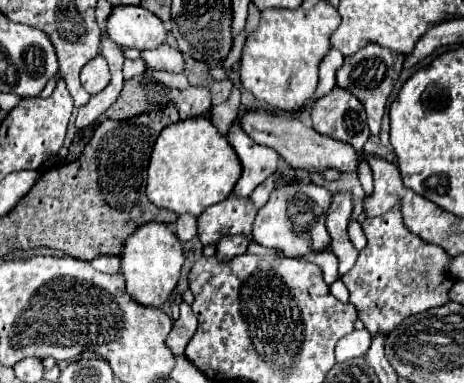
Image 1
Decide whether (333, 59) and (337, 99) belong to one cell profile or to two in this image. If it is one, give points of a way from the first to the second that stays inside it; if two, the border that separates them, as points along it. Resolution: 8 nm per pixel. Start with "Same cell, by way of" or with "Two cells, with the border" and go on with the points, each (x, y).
Two cells, with the border (309, 111), (311, 109), (311, 105), (314, 105), (320, 98), (324, 98), (325, 95), (328, 95), (336, 86)

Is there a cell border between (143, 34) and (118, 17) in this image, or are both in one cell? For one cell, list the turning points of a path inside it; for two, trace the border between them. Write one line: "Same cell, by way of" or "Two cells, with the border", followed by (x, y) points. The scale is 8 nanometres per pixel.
Same cell, by way of (131, 24)

